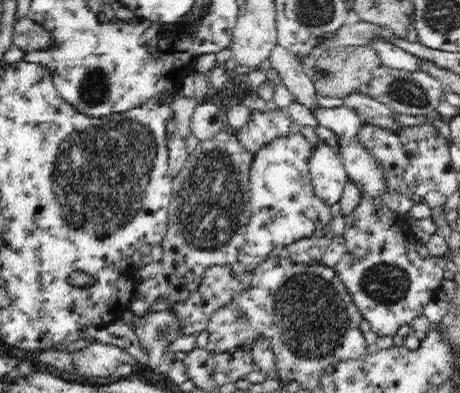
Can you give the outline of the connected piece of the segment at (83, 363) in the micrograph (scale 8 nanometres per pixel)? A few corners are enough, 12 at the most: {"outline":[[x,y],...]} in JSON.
{"outline":[[98,341],[67,351],[74,373],[109,377],[124,363],[136,365],[123,349]]}

